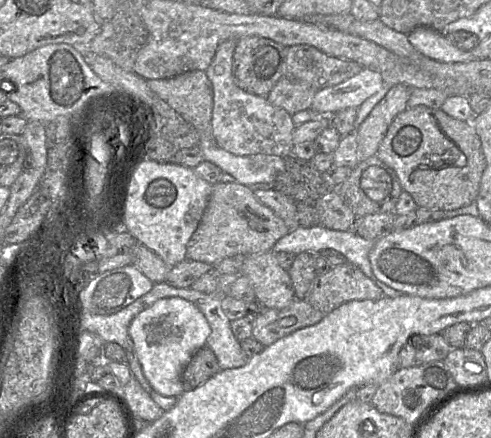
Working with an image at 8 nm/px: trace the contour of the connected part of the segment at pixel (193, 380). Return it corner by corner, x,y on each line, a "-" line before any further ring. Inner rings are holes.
207,346
194,354
182,374
183,391
188,392
204,384
220,371
214,352

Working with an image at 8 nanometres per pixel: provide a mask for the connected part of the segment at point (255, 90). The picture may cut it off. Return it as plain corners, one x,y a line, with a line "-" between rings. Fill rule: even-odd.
246,36
237,40
233,77
247,93
266,97
285,76
286,47
270,39

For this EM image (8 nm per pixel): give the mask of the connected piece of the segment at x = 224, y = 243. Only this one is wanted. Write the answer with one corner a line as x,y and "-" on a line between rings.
237,182
212,185
212,191
199,225
187,244
186,257
210,265
228,257
246,257
271,251
276,242
289,234
284,221
263,205
247,186

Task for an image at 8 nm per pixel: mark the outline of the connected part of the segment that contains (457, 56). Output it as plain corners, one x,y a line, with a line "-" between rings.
416,28
407,34
409,42
424,56
440,62
455,63
473,60
472,51
454,46
443,31

